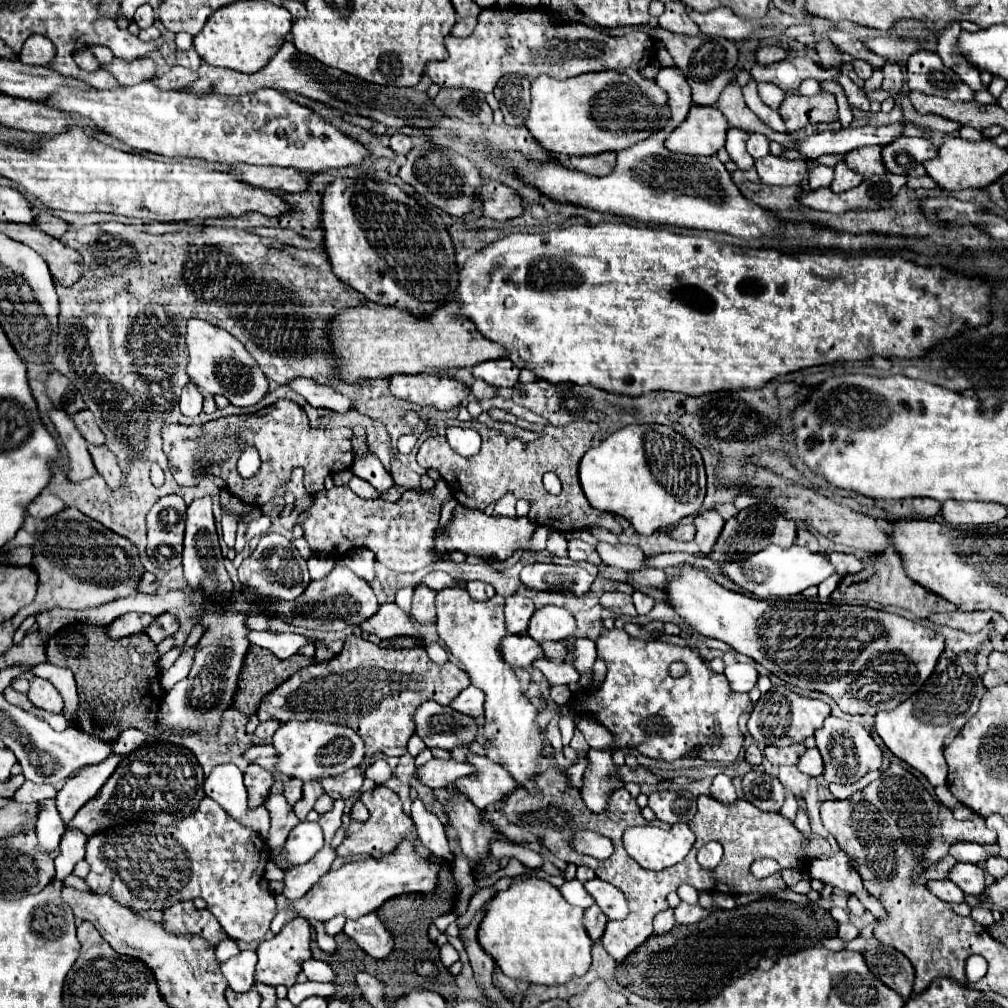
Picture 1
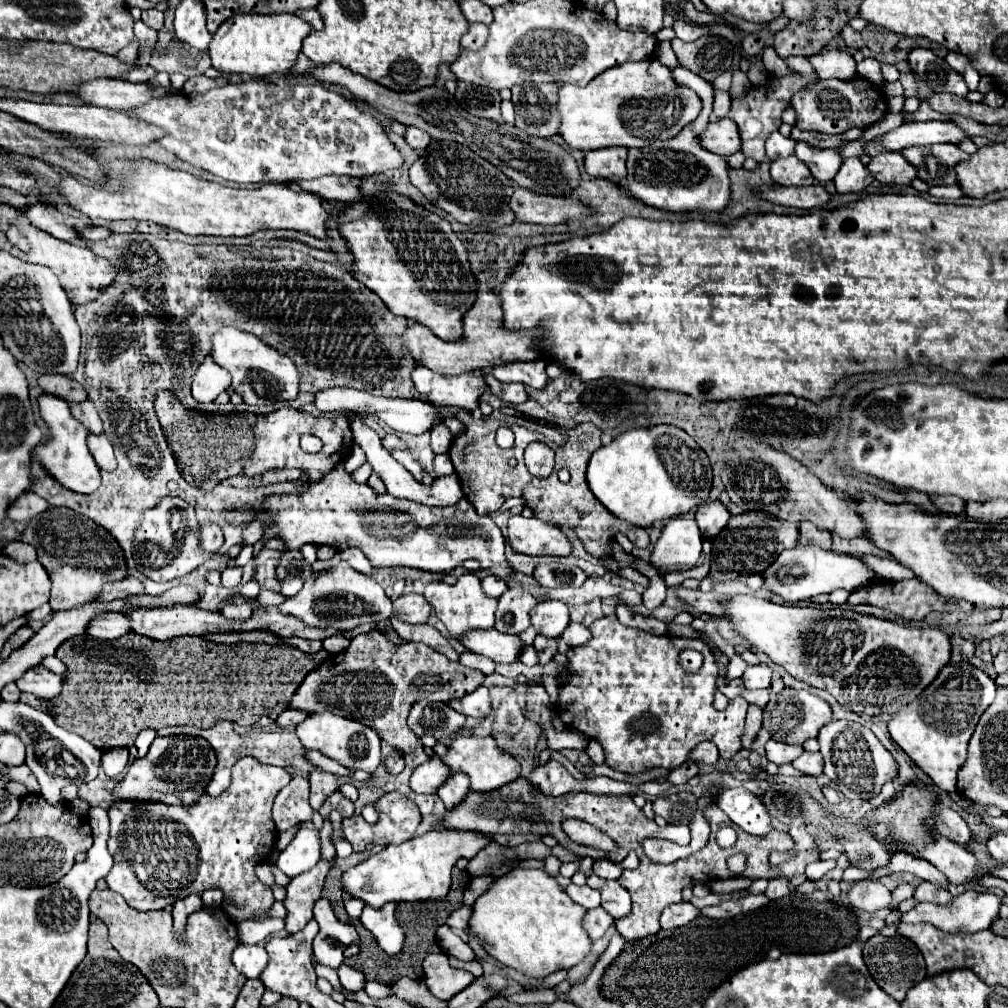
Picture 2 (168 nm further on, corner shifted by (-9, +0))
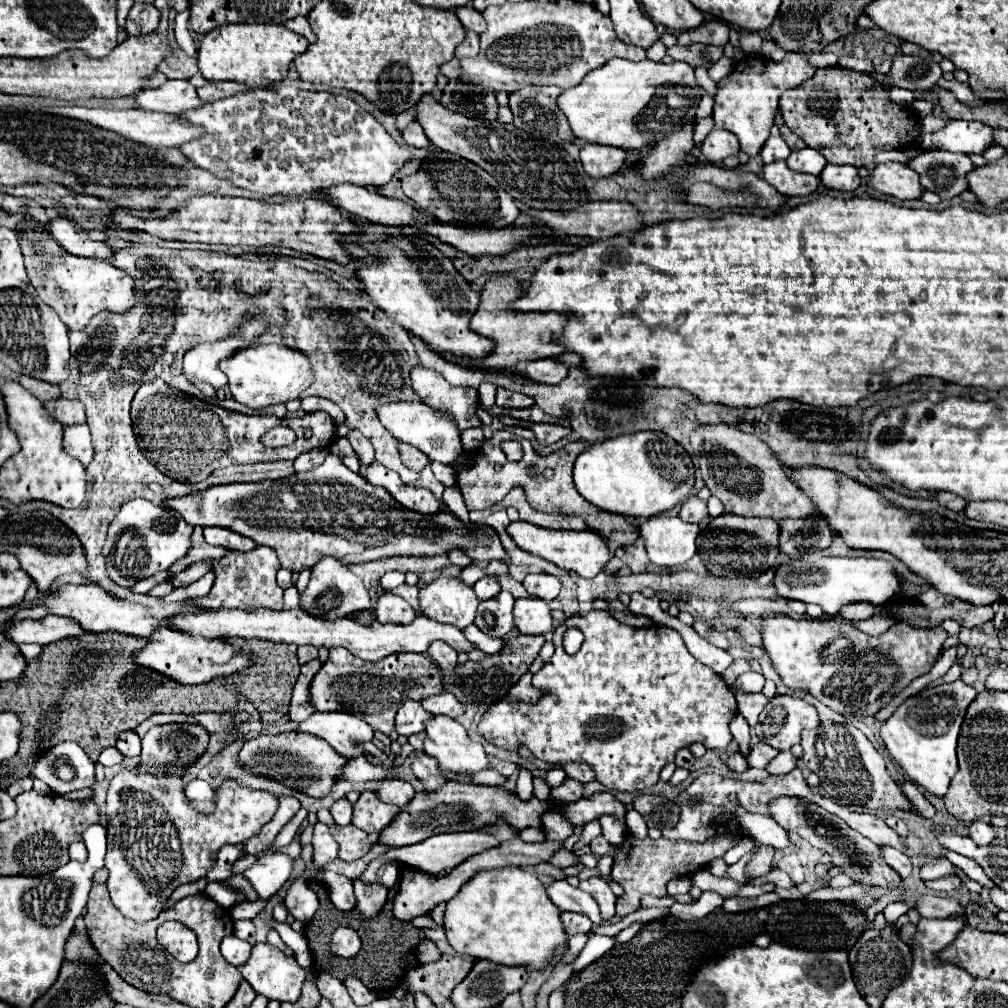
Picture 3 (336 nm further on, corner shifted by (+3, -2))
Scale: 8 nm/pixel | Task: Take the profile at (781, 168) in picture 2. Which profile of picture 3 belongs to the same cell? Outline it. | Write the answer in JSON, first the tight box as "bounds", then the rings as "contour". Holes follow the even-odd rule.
{"bounds":[762,160,820,196],"contour":[[[784,160],[766,164],[762,178],[784,196],[808,196],[808,194],[816,192],[818,184],[820,184],[818,176],[794,172],[786,166]]]}

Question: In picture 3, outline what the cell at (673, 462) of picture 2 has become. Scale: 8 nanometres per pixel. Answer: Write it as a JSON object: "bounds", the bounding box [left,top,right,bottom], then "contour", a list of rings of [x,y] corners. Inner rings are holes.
{"bounds":[574,432,694,518],"contour":[[[636,432],[586,446],[574,464],[576,490],[594,506],[622,516],[650,518],[682,504],[694,486],[694,466],[686,450],[662,432]]]}

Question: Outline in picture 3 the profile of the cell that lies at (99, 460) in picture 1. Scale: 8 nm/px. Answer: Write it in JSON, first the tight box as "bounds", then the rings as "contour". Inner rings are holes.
{"bounds":[62,424,92,466],"contour":[[[86,424],[80,426],[64,426],[64,440],[62,440],[64,450],[78,458],[84,466],[88,466],[88,462],[92,462],[92,440],[90,440],[90,430]]]}

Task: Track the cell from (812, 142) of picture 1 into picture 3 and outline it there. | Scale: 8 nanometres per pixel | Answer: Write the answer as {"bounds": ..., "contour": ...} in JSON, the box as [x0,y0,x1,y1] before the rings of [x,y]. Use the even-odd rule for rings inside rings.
{"bounds":[920,120,994,154],"contour":[[[946,120],[946,128],[934,134],[922,132],[920,146],[930,146],[938,142],[942,150],[962,152],[962,154],[984,154],[994,146],[994,130],[982,122],[964,122],[964,120]]]}

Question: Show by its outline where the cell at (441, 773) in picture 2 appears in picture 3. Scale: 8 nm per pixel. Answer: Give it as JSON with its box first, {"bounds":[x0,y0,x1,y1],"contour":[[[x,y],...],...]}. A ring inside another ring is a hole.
{"bounds":[376,780,414,806],"contour":[[[384,780],[380,784],[380,788],[376,790],[376,794],[382,802],[406,806],[412,800],[414,790],[412,790],[412,784],[406,782],[406,780]]]}

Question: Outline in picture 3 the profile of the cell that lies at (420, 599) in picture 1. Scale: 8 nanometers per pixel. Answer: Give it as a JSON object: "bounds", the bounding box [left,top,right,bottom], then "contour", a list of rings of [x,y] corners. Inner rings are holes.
{"bounds":[374,592,416,624],"contour":[[[384,592],[374,606],[374,616],[382,624],[410,624],[416,618],[414,608],[400,596]]]}

